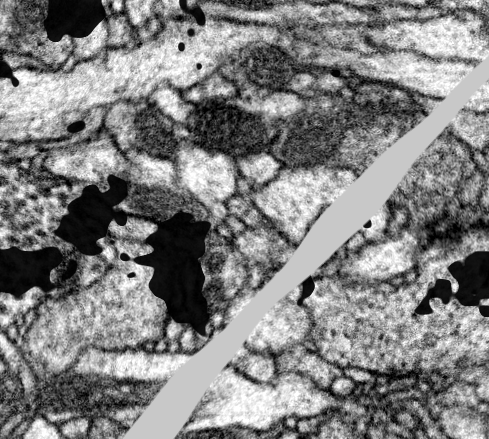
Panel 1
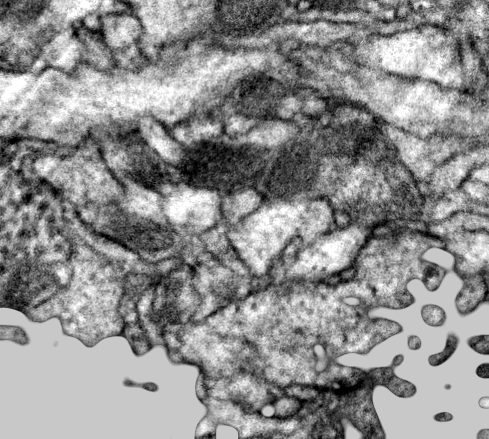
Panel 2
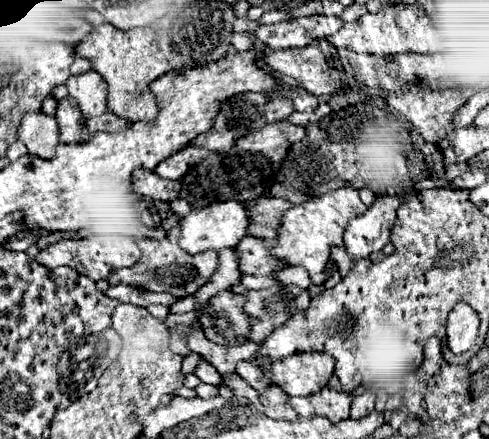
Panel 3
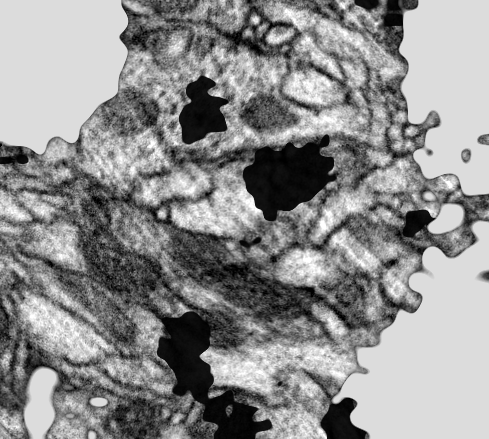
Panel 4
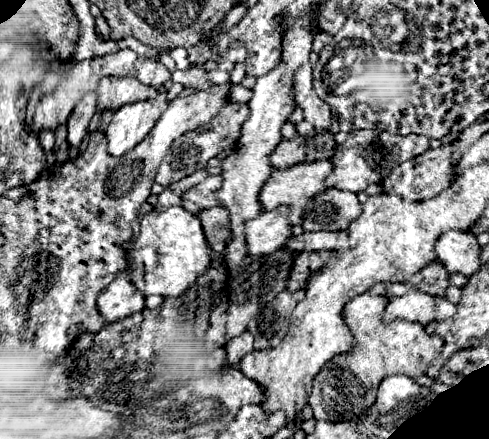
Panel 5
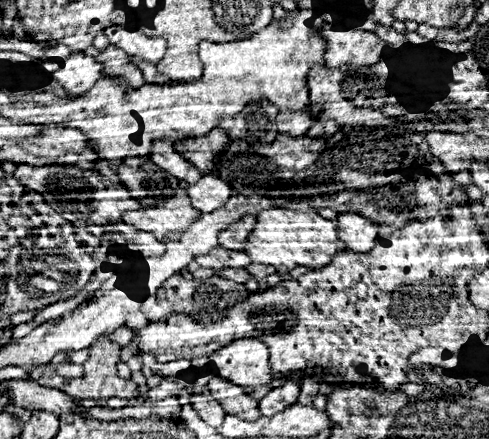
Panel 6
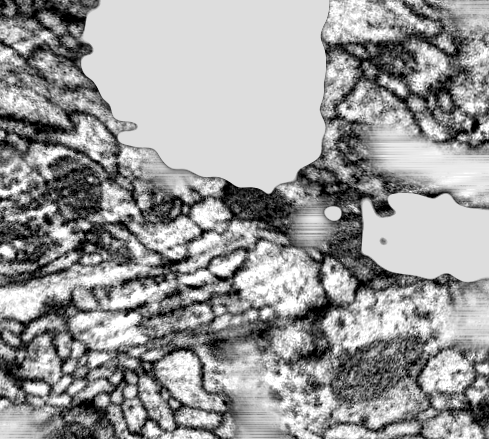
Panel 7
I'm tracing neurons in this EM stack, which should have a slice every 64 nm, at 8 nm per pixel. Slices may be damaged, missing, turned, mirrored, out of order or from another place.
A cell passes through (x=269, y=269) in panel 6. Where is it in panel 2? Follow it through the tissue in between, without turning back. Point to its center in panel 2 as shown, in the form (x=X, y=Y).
(x=228, y=258)

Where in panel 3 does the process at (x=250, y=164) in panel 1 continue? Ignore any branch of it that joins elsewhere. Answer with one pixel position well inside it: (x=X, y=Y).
(x=267, y=210)

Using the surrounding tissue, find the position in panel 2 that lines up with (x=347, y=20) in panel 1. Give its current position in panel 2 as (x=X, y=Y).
(x=328, y=37)

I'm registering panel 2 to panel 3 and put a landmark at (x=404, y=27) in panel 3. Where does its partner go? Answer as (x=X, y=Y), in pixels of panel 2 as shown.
(x=434, y=52)

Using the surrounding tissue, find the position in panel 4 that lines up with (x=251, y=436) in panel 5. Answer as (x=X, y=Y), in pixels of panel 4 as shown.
(x=133, y=379)

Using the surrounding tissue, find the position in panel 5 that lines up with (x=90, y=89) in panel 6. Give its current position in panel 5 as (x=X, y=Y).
(x=429, y=247)

